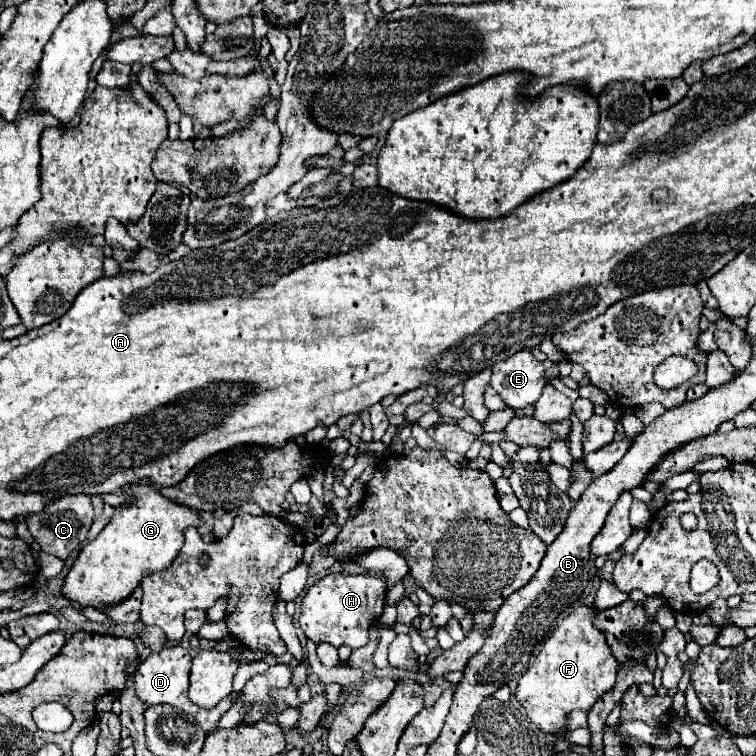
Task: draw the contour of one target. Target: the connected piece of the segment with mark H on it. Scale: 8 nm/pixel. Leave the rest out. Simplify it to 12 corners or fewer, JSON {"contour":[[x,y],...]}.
{"contour":[[326,575],[306,591],[304,635],[358,649],[386,581]]}

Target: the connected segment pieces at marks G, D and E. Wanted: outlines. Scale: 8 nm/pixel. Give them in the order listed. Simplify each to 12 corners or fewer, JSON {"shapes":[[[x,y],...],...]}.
{"shapes":[[[150,479],[122,493],[80,551],[62,591],[114,605],[166,569],[198,511]],[[182,645],[148,655],[138,667],[136,695],[192,713],[210,733],[232,707],[190,703],[192,655]],[[530,353],[498,361],[492,387],[512,409],[534,405],[544,365]]]}

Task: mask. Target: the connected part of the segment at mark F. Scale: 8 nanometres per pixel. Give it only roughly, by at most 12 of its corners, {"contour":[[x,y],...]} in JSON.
{"contour":[[580,605],[516,697],[544,733],[614,687],[618,661]]}

